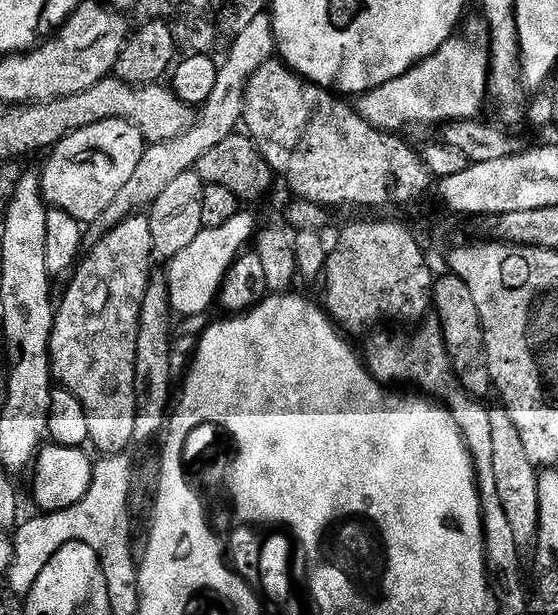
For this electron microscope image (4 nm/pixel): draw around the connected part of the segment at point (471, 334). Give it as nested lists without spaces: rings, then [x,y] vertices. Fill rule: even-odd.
[[[443,272],[434,283],[432,309],[436,320],[442,326],[442,338],[448,347],[448,355],[452,359],[452,367],[460,379],[460,383],[474,397],[486,399],[491,396],[490,372],[486,362],[486,348],[484,347],[484,331],[480,323],[480,311],[476,311],[476,302],[472,300],[471,293],[455,273]]]

